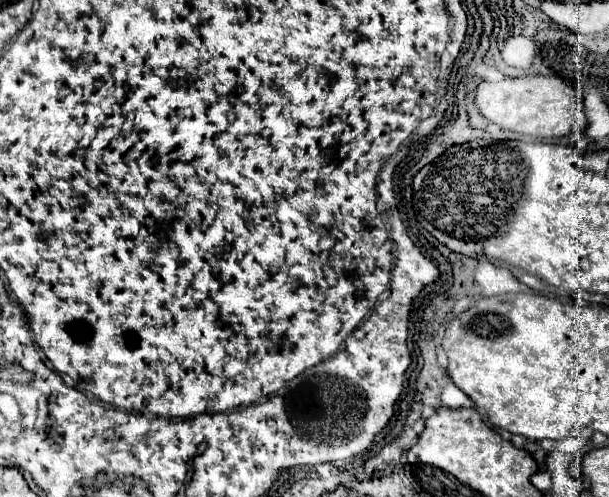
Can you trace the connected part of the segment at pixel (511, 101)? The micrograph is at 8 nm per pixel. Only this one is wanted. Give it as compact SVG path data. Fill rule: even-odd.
M525 76L505 78L499 82L481 82L477 88L477 106L493 124L533 138L561 138L573 132L587 132L583 94L557 76Z

